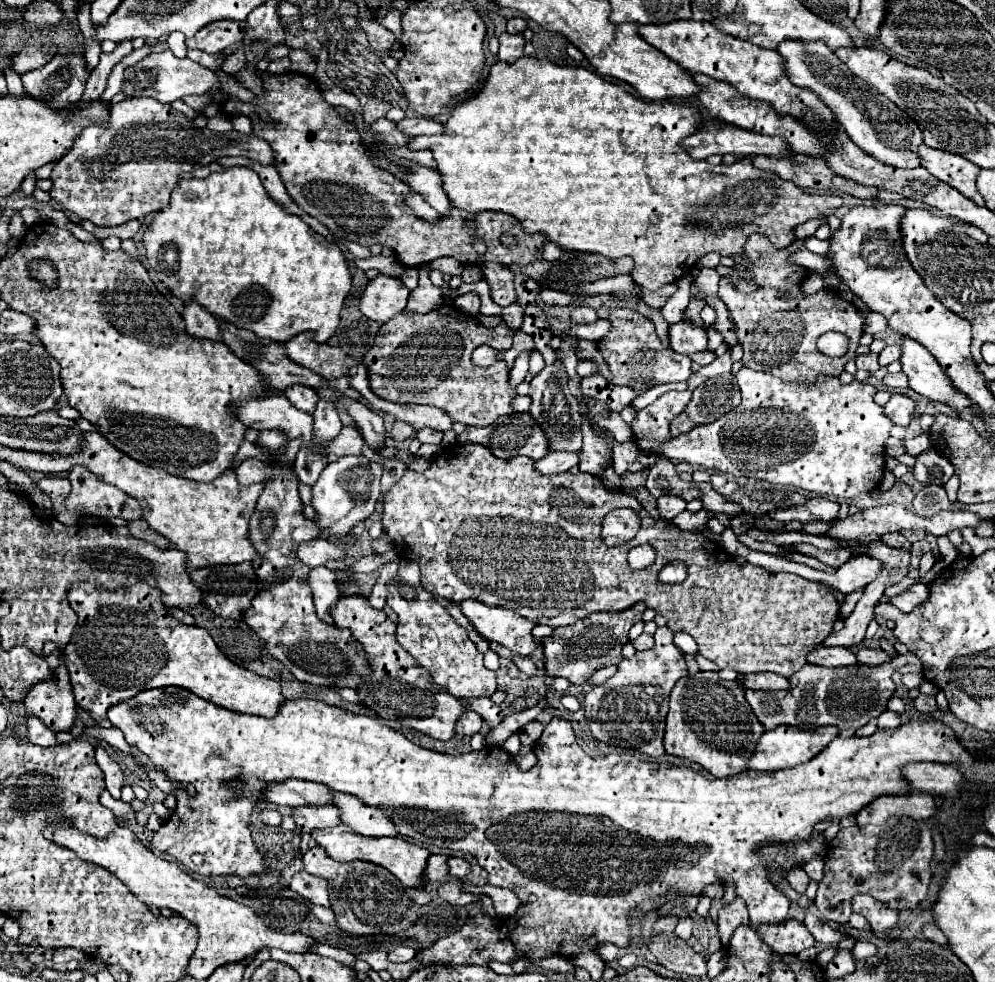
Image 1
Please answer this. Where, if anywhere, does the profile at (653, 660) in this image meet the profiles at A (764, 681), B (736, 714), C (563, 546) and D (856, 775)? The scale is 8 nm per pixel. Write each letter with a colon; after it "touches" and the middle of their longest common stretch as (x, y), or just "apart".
A: apart
B: touches (668, 710)
C: touches (670, 630)
D: touches (624, 750)

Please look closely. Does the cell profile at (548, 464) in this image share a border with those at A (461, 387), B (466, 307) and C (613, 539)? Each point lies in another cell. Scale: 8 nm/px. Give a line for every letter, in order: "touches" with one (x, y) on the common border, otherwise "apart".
A: apart
B: apart
C: apart

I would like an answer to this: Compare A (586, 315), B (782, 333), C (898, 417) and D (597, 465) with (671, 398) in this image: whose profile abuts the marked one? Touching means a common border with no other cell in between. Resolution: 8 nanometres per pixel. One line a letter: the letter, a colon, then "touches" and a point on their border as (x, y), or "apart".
A: apart
B: apart
C: apart
D: apart

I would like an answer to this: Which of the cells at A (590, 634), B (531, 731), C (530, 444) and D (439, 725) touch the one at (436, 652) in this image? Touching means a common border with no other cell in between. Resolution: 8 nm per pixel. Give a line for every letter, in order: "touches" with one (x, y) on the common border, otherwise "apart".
A: apart
B: apart
C: apart
D: touches (421, 665)

